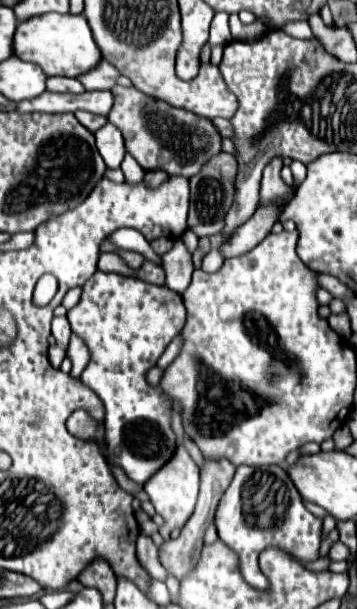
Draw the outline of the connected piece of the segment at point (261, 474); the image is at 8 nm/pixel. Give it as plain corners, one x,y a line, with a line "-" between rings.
238,466
232,484
218,504
216,528
220,540
238,554
244,580
260,592
270,590
268,578
256,578
260,576
258,554
264,548
286,548
302,562
314,562
320,558
322,520
304,508
300,492
282,466

